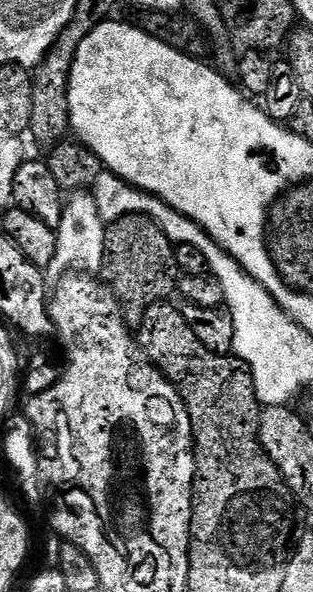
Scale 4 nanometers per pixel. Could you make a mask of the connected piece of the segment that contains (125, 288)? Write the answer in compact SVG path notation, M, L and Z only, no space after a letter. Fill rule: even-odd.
M126 214L105 231L102 277L108 280L118 300L130 316L139 318L151 305L163 302L178 289L176 250L158 223L142 214Z

